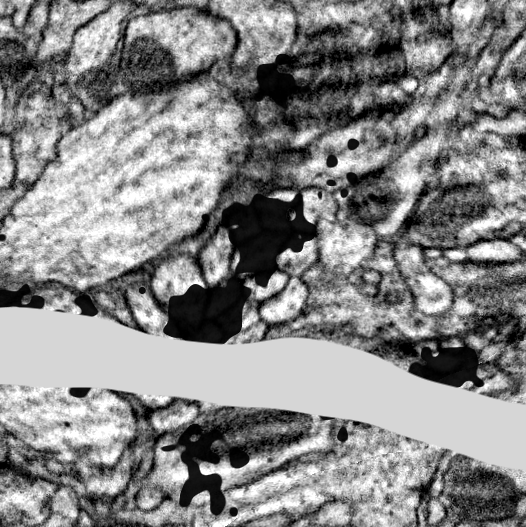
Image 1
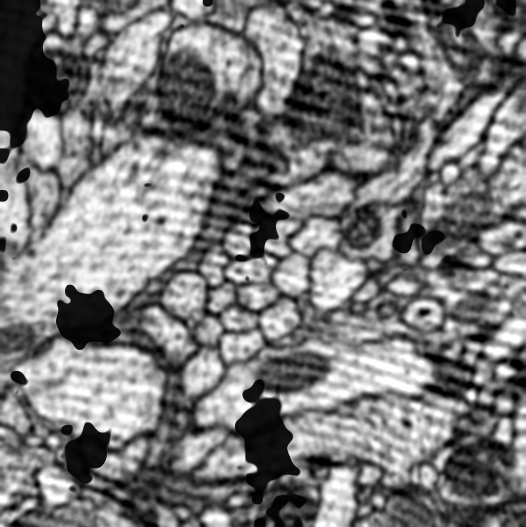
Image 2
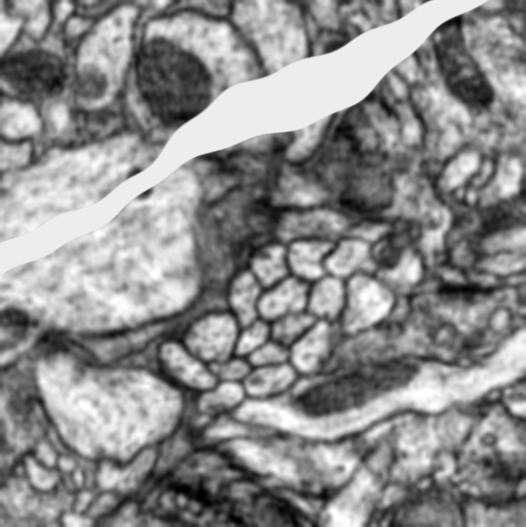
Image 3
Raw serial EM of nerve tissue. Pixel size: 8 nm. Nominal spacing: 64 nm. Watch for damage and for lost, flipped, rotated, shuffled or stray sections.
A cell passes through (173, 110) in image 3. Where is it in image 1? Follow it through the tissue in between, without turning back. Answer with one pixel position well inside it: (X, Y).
(159, 48)

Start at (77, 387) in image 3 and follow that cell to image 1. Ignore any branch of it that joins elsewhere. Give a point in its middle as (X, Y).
(54, 410)

